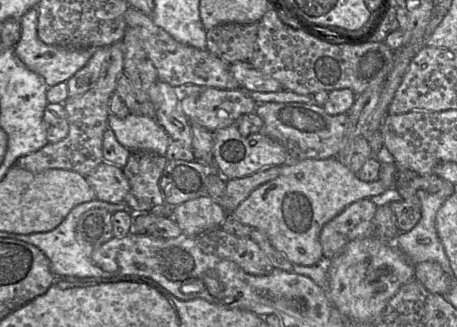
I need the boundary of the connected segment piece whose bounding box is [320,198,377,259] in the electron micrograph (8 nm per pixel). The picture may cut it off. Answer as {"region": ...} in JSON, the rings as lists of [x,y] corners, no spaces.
{"region":[[[364,198],[351,203],[326,223],[320,233],[324,259],[332,259],[355,239],[373,235],[376,209],[370,198]]]}

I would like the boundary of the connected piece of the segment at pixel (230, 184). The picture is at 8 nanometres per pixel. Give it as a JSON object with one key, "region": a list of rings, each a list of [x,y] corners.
{"region":[[[276,165],[253,174],[225,180],[225,197],[221,206],[227,213],[232,213],[258,186],[282,174],[284,165]]]}

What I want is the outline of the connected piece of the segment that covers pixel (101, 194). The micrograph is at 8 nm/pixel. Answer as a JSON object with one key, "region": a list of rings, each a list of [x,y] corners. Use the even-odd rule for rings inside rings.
{"region":[[[106,161],[98,165],[86,179],[94,189],[96,199],[111,204],[124,202],[130,189],[122,169]]]}

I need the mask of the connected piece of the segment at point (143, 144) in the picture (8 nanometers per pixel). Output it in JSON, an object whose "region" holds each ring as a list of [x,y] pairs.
{"region":[[[130,113],[125,118],[109,114],[108,127],[118,142],[130,151],[149,151],[165,156],[171,140],[156,119],[139,113]]]}

